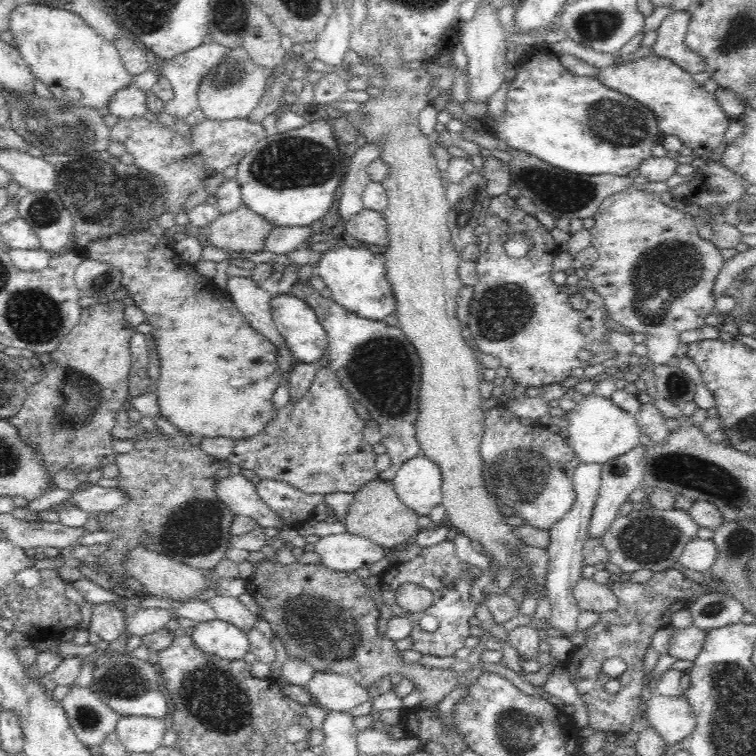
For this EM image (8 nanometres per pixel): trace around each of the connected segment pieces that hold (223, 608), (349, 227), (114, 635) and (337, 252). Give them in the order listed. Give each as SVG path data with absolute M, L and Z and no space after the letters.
M226 595L208 598L217 620L228 622L248 633L257 624L257 616L248 611L240 599Z
M361 210L352 218L348 218L344 225L348 235L367 245L387 246L389 244L387 222L378 211Z
M108 603L93 606L91 617L89 629L100 636L103 646L118 640L120 635L127 630L124 612Z
M334 247L322 252L316 265L316 273L329 289L331 299L348 312L374 321L382 321L394 312L396 301L385 277L384 260L369 248Z

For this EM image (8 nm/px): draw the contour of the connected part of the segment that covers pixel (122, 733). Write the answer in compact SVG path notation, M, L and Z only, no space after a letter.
M150 716L119 717L115 726L117 737L129 752L148 753L156 750L162 744L166 732L163 718Z

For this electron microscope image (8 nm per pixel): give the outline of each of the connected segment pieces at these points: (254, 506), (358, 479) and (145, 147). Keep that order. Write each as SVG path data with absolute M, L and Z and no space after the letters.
M230 474L215 486L216 495L235 515L253 518L260 527L276 527L280 517L258 497L257 486L240 474Z
M319 366L313 379L313 384L308 394L302 398L302 402L292 406L290 418L279 420L278 412L275 418L270 420L268 426L260 434L252 438L235 441L232 454L226 458L230 464L238 464L243 469L256 472L260 479L273 479L310 495L318 494L322 497L326 494L344 492L354 495L363 485L379 477L376 468L376 456L370 445L364 439L366 424L355 410L356 400L350 397L350 393L334 372L327 367Z
M134 119L131 121L120 121L110 129L111 138L118 142L124 143L126 147L126 157L130 158L138 168L157 176L157 179L163 180L167 189L161 196L163 198L167 210L176 213L180 209L180 204L186 202L189 194L192 194L199 184L206 178L224 172L228 166L239 163L248 153L250 153L254 146L263 140L267 133L264 131L261 123L250 122L250 119L238 119L233 121L227 120L208 120L205 119L201 124L194 127L187 127L186 132L189 131L191 136L186 135L190 142L185 142L186 136L181 138L176 130L170 131L160 121L149 122L147 119Z

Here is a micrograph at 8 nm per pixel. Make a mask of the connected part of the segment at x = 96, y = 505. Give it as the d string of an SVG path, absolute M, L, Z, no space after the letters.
M93 485L85 492L76 494L70 499L69 504L75 504L82 510L90 513L111 513L118 510L118 507L129 503L126 493L118 488L102 488L102 486Z

